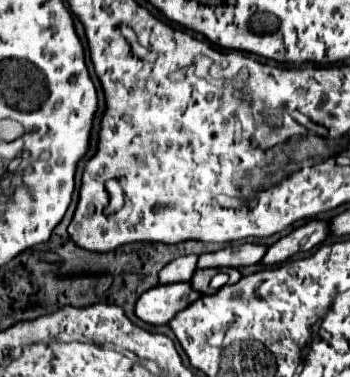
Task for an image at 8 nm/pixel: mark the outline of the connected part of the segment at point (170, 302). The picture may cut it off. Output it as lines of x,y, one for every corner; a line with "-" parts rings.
187,282
155,286
141,294
135,314
147,324
161,326
167,324
179,310
185,310
189,304
193,304
199,296
201,294
191,290

